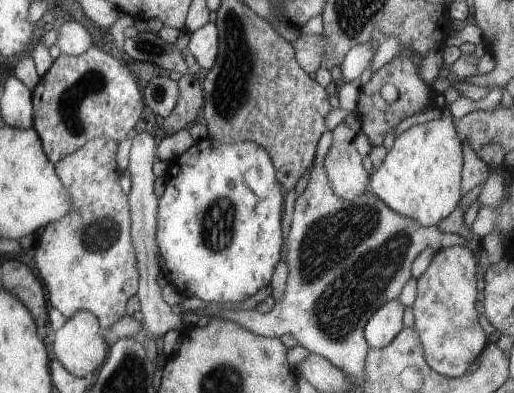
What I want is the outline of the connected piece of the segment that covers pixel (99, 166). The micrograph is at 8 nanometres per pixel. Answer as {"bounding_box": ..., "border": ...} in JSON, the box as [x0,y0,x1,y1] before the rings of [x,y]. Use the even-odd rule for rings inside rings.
{"bounding_box":[33,136,138,332],"border":[[[99,136],[54,165],[55,175],[69,192],[72,205],[65,217],[43,228],[33,246],[33,263],[47,291],[49,305],[66,318],[75,312],[92,313],[101,332],[125,315],[127,299],[138,290],[128,197],[119,186],[121,170],[115,162],[117,144]]]}

